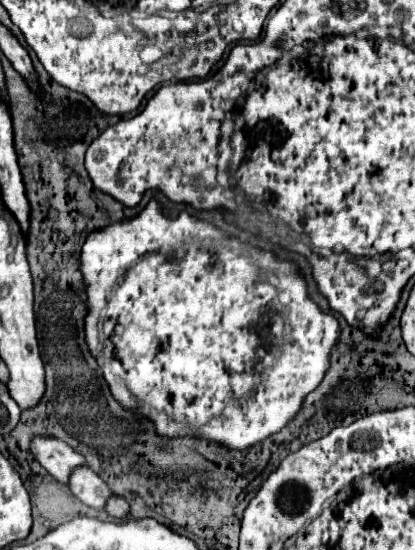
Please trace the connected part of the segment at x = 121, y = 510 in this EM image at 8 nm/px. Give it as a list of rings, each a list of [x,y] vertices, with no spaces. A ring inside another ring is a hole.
[[[110,496],[110,498],[108,498],[108,504],[104,506],[104,510],[106,510],[110,516],[114,516],[114,518],[122,518],[122,516],[126,516],[126,512],[128,512],[128,502],[126,502],[124,498],[120,498],[120,496]]]

